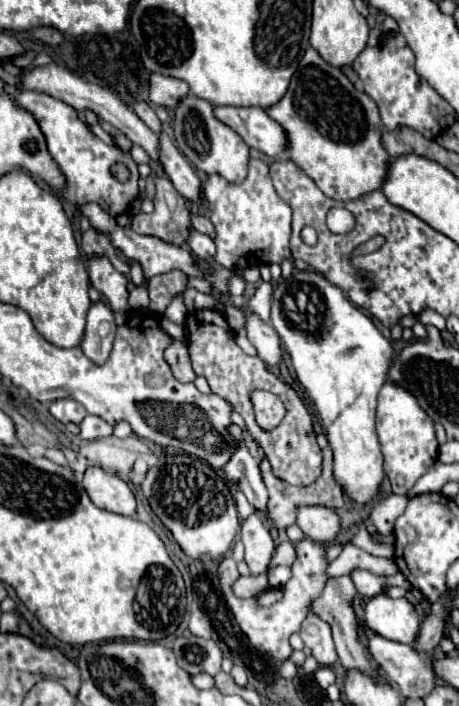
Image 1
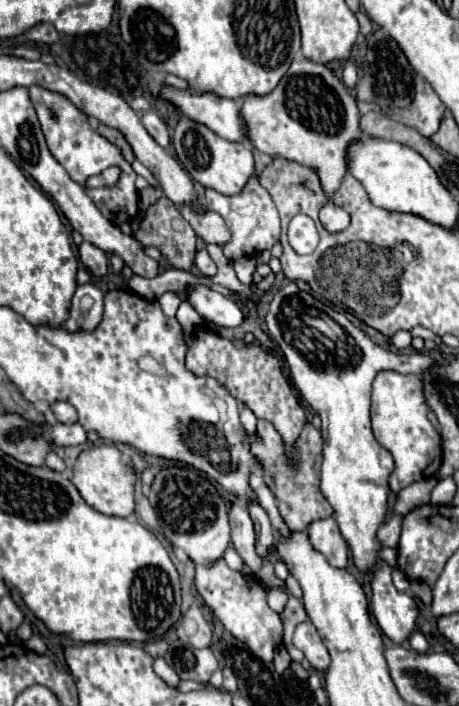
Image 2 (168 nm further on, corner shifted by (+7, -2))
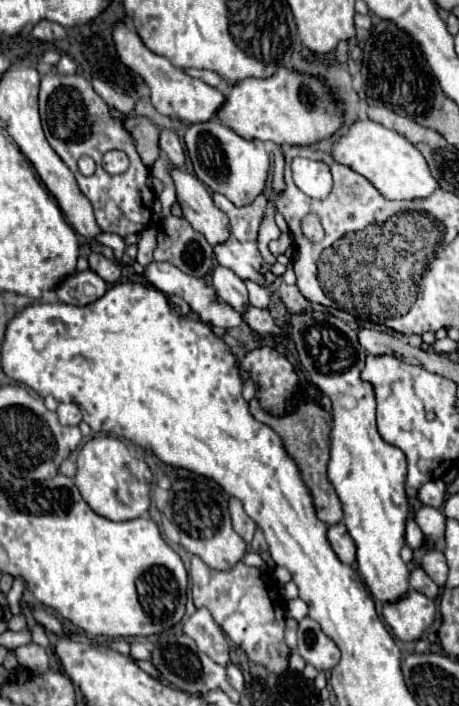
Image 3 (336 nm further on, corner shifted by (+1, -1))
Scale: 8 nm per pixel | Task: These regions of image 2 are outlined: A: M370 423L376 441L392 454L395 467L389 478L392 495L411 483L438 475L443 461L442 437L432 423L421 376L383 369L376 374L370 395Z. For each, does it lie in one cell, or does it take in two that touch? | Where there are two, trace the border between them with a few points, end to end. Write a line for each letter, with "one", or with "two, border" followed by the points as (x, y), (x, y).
A: one

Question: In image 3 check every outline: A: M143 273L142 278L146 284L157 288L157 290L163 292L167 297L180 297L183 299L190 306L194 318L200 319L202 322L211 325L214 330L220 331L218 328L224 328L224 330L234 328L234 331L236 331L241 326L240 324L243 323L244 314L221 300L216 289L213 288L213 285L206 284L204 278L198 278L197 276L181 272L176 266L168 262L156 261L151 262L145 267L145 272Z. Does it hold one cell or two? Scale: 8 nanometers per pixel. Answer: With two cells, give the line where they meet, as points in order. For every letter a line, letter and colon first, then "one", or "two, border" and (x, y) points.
A: one

